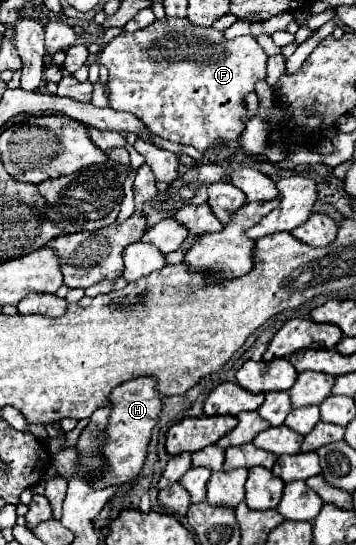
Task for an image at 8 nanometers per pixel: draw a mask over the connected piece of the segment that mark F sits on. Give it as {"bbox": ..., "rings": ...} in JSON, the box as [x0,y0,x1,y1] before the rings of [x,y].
{"bbox":[102,18,266,154],"rings":[[[166,18],[156,20],[144,30],[138,32],[122,32],[102,48],[102,64],[110,72],[108,90],[110,90],[110,106],[120,112],[132,112],[150,128],[152,134],[194,146],[200,154],[204,154],[216,140],[234,142],[248,120],[246,96],[256,90],[256,82],[266,80],[266,52],[260,48],[256,38],[240,36],[234,40],[226,40],[222,32],[214,28],[192,28],[184,34],[184,38],[168,38],[166,34]]]}

